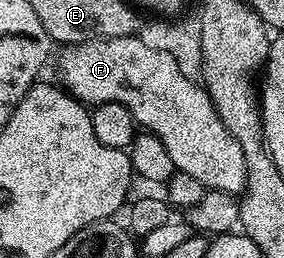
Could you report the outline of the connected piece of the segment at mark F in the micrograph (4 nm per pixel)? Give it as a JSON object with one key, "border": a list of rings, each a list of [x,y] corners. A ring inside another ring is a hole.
{"border":[[[130,35],[129,37],[94,39],[93,41],[85,41],[84,43],[72,43],[64,46],[62,51],[63,56],[59,59],[59,75],[63,78],[61,80],[62,86],[70,94],[74,95],[80,103],[84,105],[98,105],[100,103],[120,103],[121,105],[125,105],[125,109],[130,113],[136,124],[140,128],[146,129],[150,134],[155,135],[165,145],[165,150],[169,152],[169,157],[173,157],[175,170],[184,171],[191,174],[192,177],[197,177],[197,181],[201,181],[201,185],[205,185],[208,191],[224,191],[236,197],[242,196],[243,191],[247,188],[247,170],[245,169],[245,153],[241,153],[241,145],[237,145],[237,137],[233,137],[233,133],[229,133],[229,129],[225,129],[225,125],[221,121],[221,117],[209,97],[206,86],[190,80],[189,77],[185,77],[184,73],[181,73],[181,69],[178,68],[177,61],[169,53],[146,46],[144,42],[137,39],[134,35]]]}

